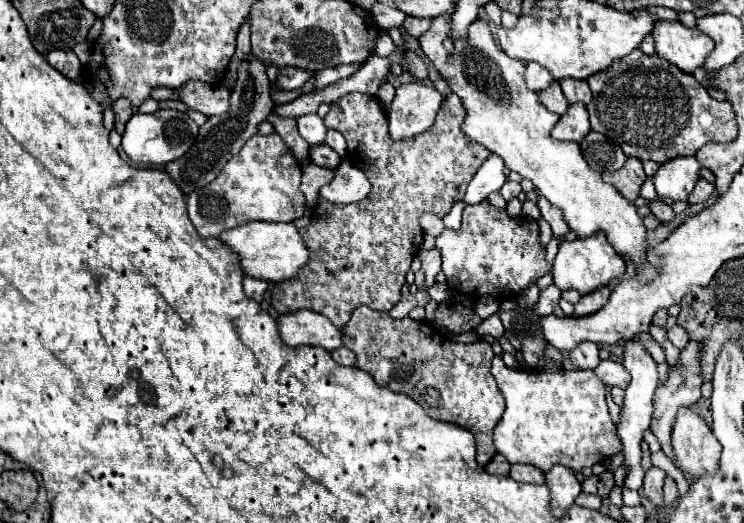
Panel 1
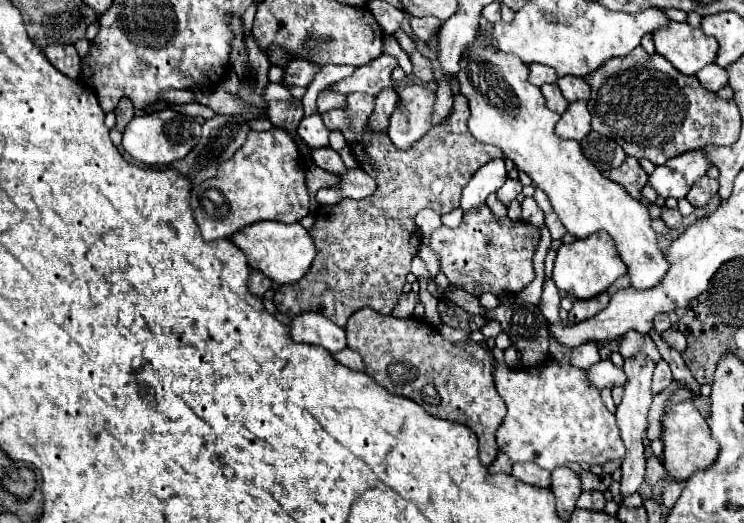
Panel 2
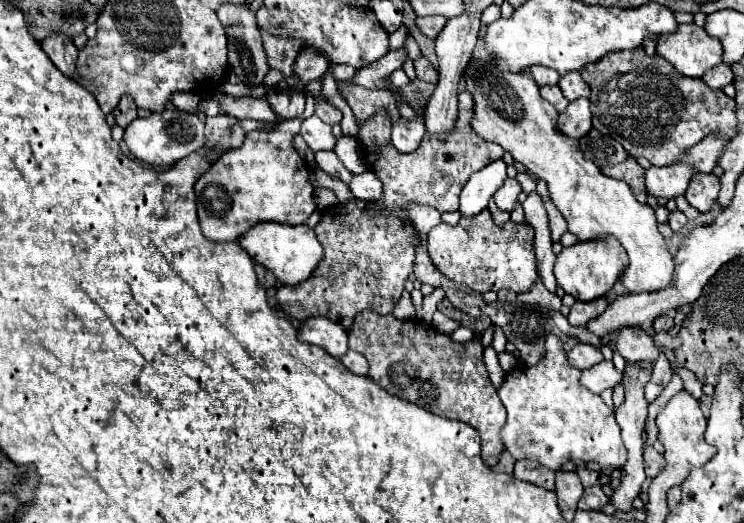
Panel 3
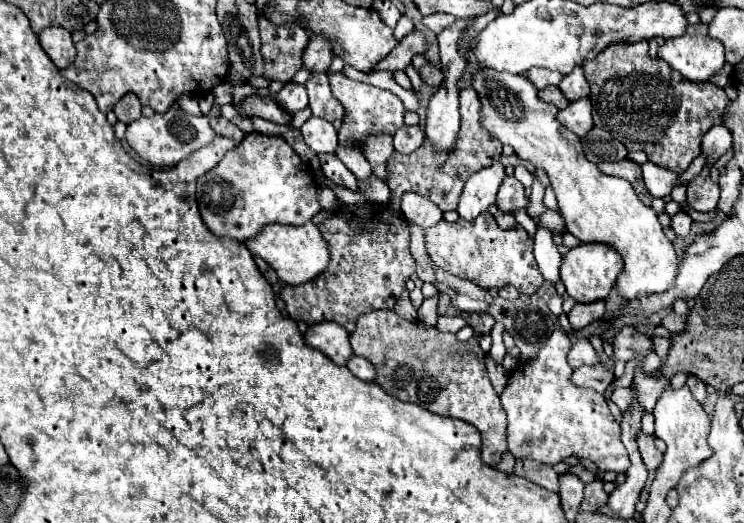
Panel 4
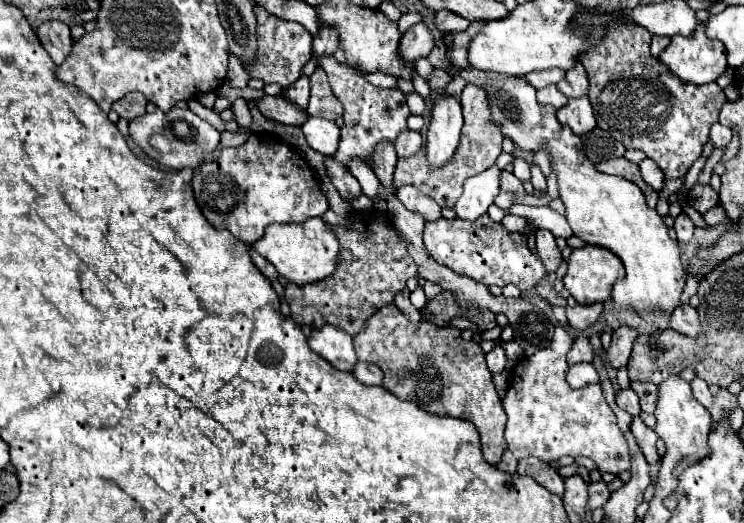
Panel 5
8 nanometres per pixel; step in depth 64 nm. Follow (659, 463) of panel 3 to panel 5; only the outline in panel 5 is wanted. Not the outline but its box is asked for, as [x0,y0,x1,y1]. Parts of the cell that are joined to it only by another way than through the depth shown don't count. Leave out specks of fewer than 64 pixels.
[630,416,660,464]

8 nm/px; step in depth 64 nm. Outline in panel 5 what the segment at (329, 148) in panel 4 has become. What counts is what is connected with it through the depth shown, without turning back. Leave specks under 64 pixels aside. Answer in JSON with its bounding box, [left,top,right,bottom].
[302,116,340,156]

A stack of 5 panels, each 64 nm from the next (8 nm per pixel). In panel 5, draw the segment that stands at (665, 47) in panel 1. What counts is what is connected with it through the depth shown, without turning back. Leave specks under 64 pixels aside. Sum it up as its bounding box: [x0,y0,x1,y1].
[660,24,728,84]

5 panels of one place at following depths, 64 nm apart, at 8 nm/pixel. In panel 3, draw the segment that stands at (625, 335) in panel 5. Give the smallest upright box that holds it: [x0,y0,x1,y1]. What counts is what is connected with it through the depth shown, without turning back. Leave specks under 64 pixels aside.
[616,328,660,362]

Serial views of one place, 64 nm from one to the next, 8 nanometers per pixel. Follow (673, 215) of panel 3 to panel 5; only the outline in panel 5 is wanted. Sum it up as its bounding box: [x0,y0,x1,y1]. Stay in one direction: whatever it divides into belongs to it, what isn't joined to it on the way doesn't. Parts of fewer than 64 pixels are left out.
[674,212,694,242]

